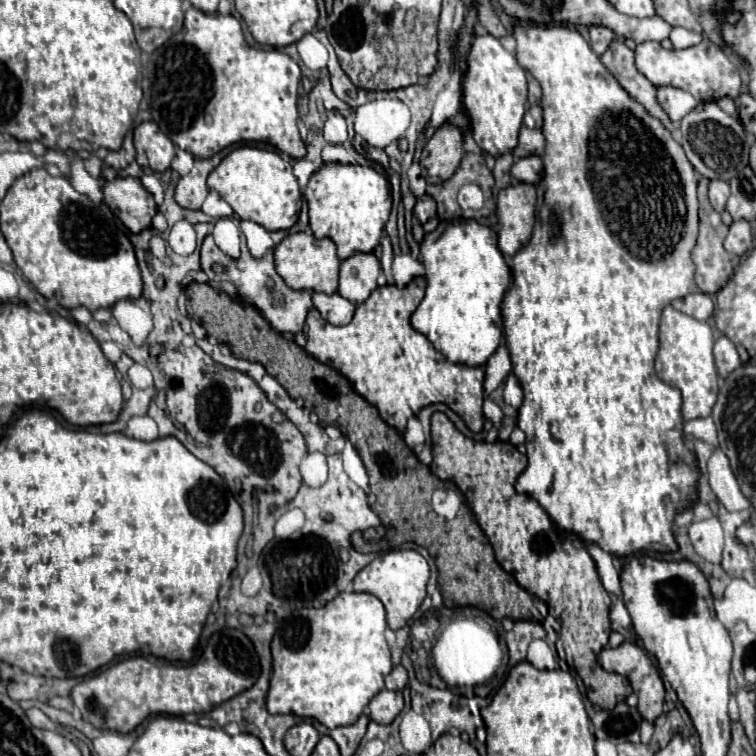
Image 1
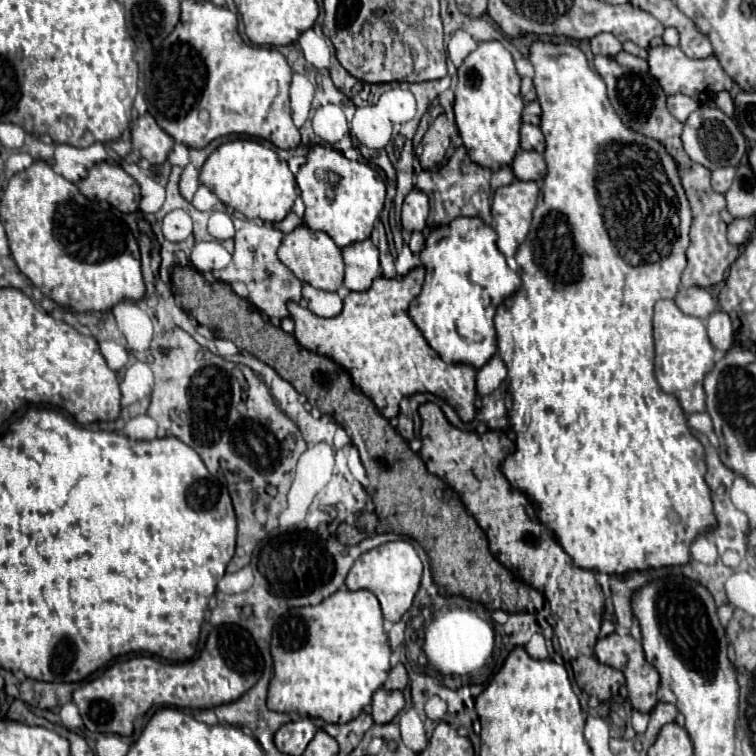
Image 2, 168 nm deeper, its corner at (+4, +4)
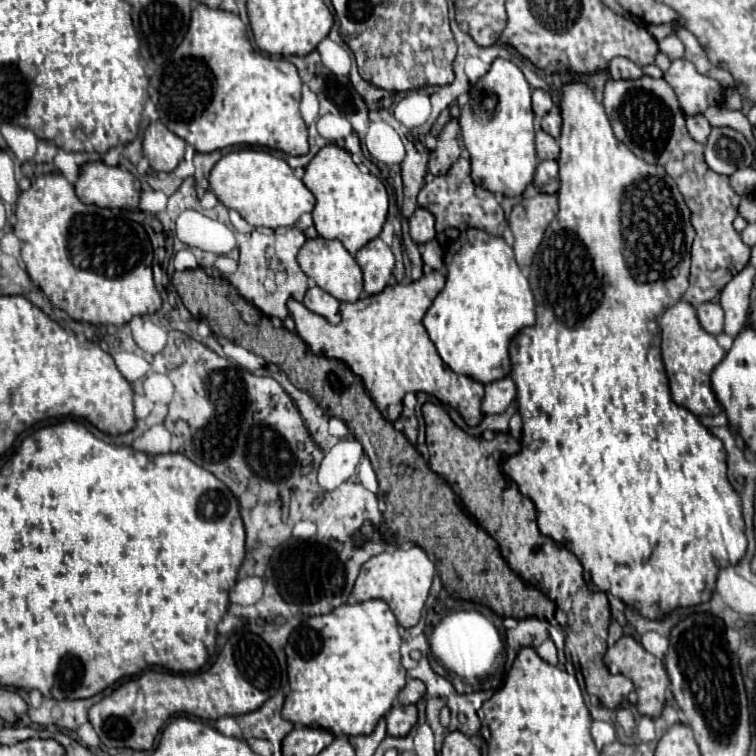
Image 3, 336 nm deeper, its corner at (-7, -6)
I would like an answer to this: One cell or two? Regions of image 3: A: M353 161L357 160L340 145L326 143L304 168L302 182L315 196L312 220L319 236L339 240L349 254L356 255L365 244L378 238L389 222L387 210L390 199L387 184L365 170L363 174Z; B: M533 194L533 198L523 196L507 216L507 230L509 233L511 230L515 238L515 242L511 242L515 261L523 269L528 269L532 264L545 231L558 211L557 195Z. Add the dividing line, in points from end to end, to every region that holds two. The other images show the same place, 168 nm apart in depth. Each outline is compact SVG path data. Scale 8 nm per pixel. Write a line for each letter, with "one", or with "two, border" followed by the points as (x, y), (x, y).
A: one
B: one

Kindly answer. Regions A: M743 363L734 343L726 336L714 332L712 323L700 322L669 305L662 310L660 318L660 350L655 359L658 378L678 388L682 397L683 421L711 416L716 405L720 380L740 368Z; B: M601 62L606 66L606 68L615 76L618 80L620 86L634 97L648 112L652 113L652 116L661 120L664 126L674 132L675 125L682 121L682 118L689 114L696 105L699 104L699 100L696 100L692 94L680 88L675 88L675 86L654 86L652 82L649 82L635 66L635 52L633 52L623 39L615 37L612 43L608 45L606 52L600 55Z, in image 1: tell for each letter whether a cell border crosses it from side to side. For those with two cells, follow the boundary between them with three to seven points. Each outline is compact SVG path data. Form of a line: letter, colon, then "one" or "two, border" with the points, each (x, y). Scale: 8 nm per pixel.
A: two, border (716, 335), (712, 354), (715, 369), (720, 379)
B: two, border (657, 87), (655, 89), (657, 101), (661, 109), (675, 124)

